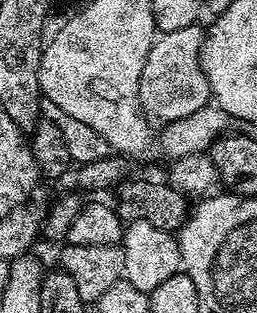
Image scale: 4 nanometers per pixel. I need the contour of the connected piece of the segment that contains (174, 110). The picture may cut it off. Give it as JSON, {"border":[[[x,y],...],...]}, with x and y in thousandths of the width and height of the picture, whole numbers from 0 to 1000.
{"border":[[[759,80],[619,109],[576,169],[560,233],[545,233],[537,335],[588,383],[619,380],[619,396],[642,399],[700,374],[732,374],[732,361],[763,361],[763,348],[821,326],[809,246],[794,246],[786,217],[794,99],[778,89]]]}

